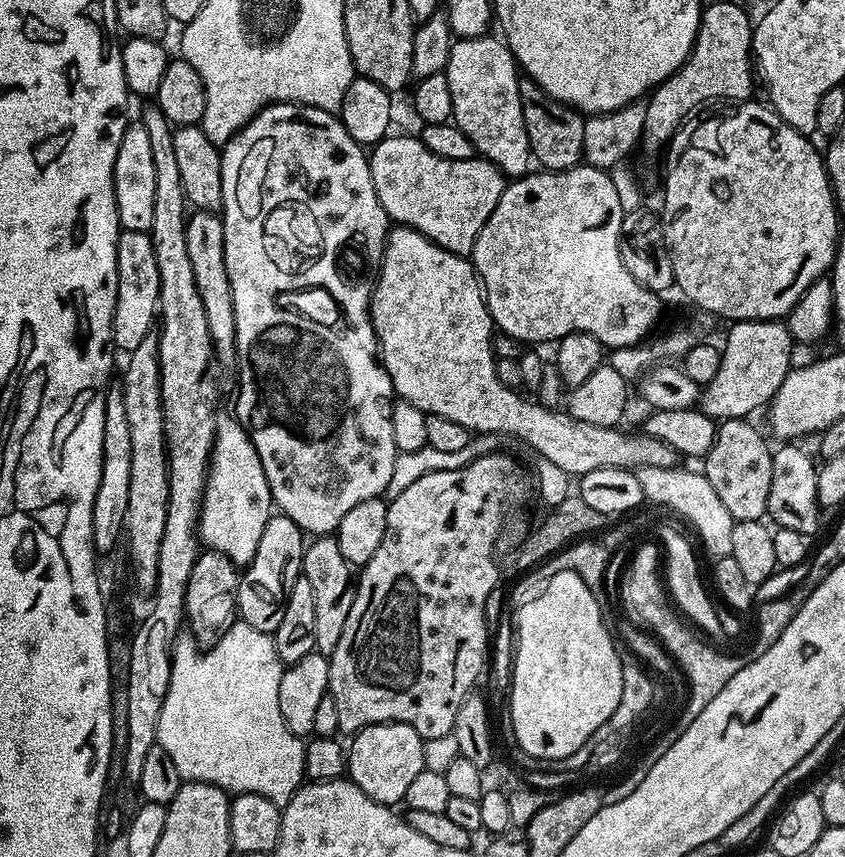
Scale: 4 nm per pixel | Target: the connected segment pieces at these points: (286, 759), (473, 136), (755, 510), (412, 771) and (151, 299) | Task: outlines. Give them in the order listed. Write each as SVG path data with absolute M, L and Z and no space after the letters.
M236 622L229 627L228 631L224 633L223 636L220 637L219 640L215 641L211 645L212 648L209 652L204 652L200 656L200 648L201 645L197 643L195 639L191 635L181 634L176 637L176 644L172 647L172 673L170 674L170 686L168 687L168 693L166 694L166 702L162 706L162 714L158 718L158 730L156 731L156 739L161 746L166 750L166 754L170 754L170 758L174 761L174 766L178 766L178 774L180 775L181 781L191 782L197 780L198 782L202 782L203 784L213 784L214 786L218 786L219 788L223 788L225 792L229 794L239 794L241 792L249 792L250 794L262 794L262 798L270 798L270 802L274 802L275 804L279 804L281 806L288 804L290 802L290 798L300 789L300 785L305 783L306 777L304 775L304 746L305 741L301 739L299 736L295 736L293 732L286 726L286 722L282 722L282 710L278 710L278 686L280 685L280 674L282 671L282 665L280 663L280 659L278 658L278 654L276 653L276 642L275 639L269 633L263 632L262 630L254 630L254 626L250 626L249 624L243 622Z
M492 34L483 36L475 36L474 38L457 39L453 43L448 58L448 65L444 67L444 77L448 80L450 86L450 102L452 103L452 120L462 130L462 134L466 134L466 138L470 138L472 145L476 147L477 153L483 159L489 160L496 168L500 169L508 178L519 178L529 171L530 165L533 163L532 151L530 150L530 138L526 138L526 122L522 118L522 98L518 94L518 82L521 77L518 75L518 65L516 59L512 57L511 50L504 43L503 39L492 37Z
M747 419L725 420L717 427L714 446L702 458L702 475L714 486L722 506L730 510L733 521L754 522L768 516L770 498L770 474L774 474L772 465L773 449L768 448L764 436L748 424Z
M371 724L366 726L351 737L352 745L349 743L346 748L346 776L362 790L374 802L389 806L399 805L404 799L406 789L410 787L410 782L414 782L415 776L424 768L424 744L417 732L405 724Z
M121 231L116 247L118 266L118 294L112 319L112 344L121 348L124 354L142 343L146 334L154 331L160 306L160 279L158 278L158 258L154 258L154 246L148 232Z

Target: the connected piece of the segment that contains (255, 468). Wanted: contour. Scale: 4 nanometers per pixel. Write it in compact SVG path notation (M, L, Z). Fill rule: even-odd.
M221 419L216 425L216 441L212 443L212 461L208 464L208 481L200 501L198 513L198 535L211 551L221 552L238 566L248 565L258 550L258 542L262 539L262 530L266 530L266 522L274 514L274 505L270 486L266 482L266 470L262 466L262 458L254 446L248 429L239 419Z

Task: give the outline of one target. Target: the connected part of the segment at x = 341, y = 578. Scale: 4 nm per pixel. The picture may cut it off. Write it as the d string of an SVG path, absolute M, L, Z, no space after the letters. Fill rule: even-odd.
M329 534L315 537L305 547L302 574L310 578L310 587L314 590L316 651L331 657L334 646L338 646L338 638L342 638L342 629L346 627L346 617L350 615L352 598L356 594L358 580L354 575L354 566L342 554L337 537Z

